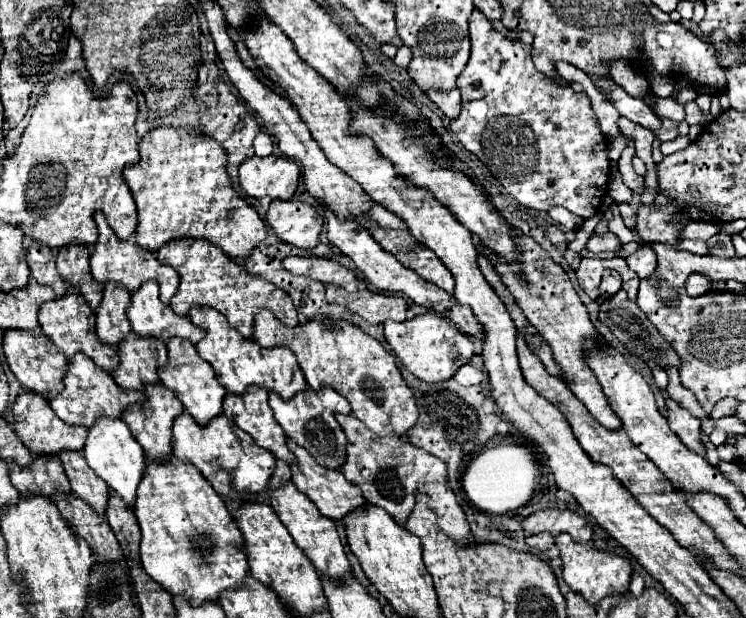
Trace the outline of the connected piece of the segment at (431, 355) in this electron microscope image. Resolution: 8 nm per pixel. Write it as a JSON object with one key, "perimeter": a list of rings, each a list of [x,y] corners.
{"perimeter":[[[427,312],[405,322],[387,320],[385,338],[391,344],[397,358],[403,362],[403,366],[423,382],[449,380],[475,354],[473,342],[467,338],[467,334],[463,334],[455,324],[449,324],[443,316],[435,312]]]}

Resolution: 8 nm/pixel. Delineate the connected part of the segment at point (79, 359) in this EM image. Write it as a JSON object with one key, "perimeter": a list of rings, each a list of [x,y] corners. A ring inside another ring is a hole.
{"perimeter":[[[75,354],[75,358],[67,360],[63,390],[59,394],[51,396],[49,404],[55,410],[55,414],[61,420],[65,420],[67,424],[81,424],[81,426],[91,428],[95,418],[99,418],[99,416],[119,418],[125,406],[143,404],[143,400],[145,400],[143,390],[131,390],[131,392],[119,390],[119,386],[115,384],[115,380],[111,378],[109,372],[95,366],[95,362],[91,362],[91,358],[87,358],[87,354]]]}

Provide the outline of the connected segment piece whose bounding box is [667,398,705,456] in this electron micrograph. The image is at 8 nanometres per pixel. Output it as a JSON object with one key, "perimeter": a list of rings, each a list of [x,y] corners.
{"perimeter":[[[667,398],[667,410],[669,410],[669,416],[667,416],[669,428],[681,438],[681,442],[689,450],[705,456],[705,448],[699,438],[701,436],[701,420],[695,418],[693,414],[689,414],[689,410],[681,408],[679,402],[673,398]]]}

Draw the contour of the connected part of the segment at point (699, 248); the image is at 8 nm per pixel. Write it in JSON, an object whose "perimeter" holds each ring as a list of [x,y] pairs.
{"perimeter":[[[683,240],[672,246],[679,250],[695,252],[695,254],[709,254],[709,248],[707,248],[707,242],[703,242],[703,240]]]}

